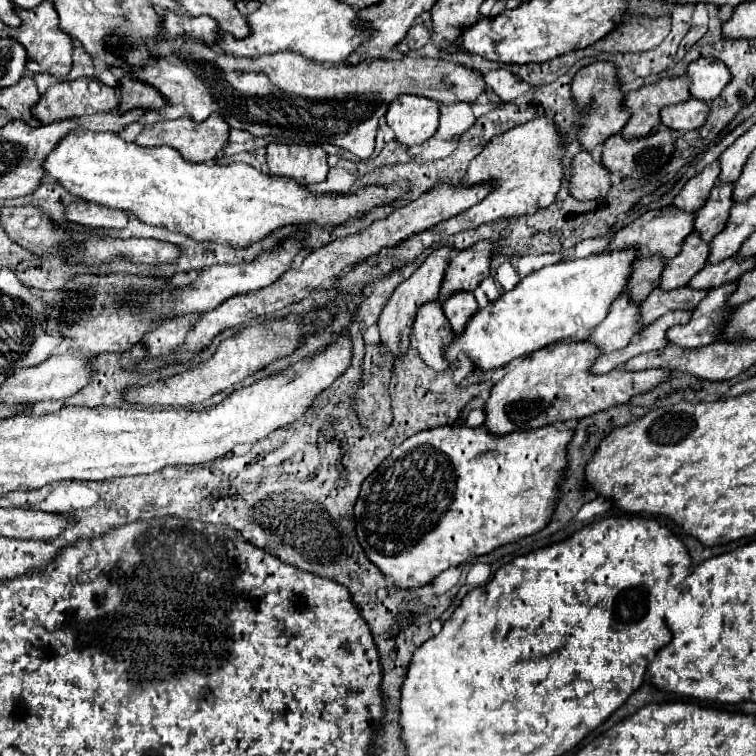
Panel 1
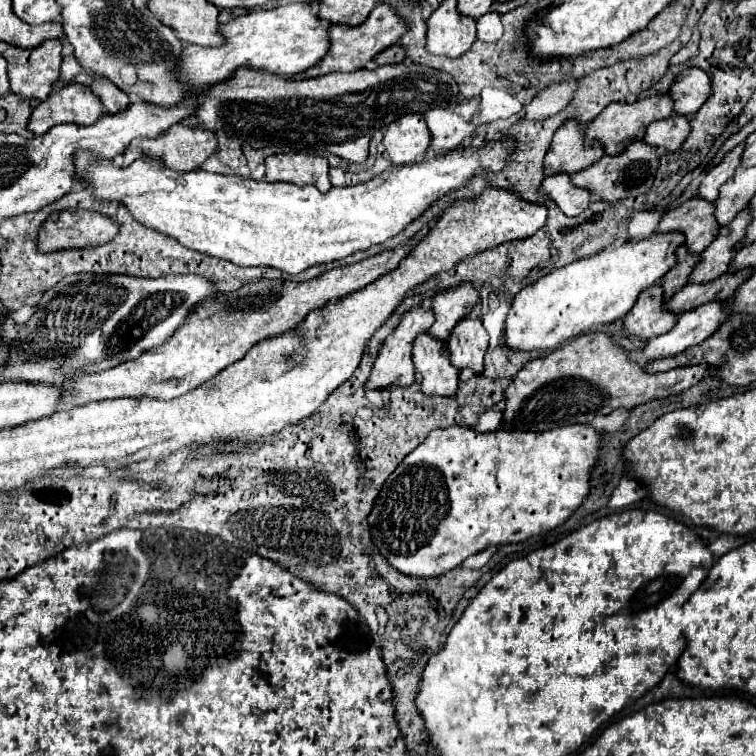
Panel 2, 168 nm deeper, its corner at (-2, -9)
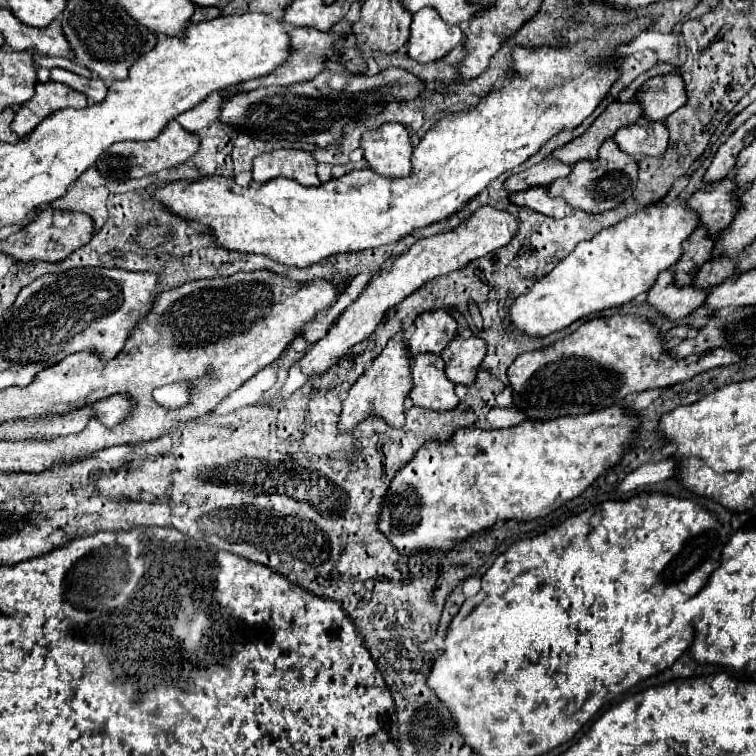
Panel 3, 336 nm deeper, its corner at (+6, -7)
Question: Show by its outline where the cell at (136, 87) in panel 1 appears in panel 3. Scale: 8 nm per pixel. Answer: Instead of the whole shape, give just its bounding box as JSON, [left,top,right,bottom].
[50,69,108,103]

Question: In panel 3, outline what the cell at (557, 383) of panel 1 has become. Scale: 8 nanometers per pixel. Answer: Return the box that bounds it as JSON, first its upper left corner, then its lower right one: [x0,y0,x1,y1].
[508,315,738,419]

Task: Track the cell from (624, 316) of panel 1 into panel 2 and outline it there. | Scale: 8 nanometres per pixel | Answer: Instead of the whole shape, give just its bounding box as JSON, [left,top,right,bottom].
[624,285,680,339]

